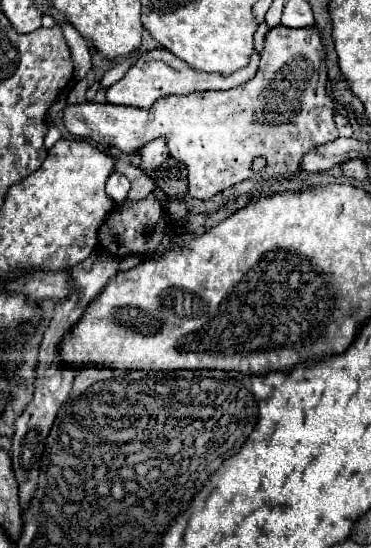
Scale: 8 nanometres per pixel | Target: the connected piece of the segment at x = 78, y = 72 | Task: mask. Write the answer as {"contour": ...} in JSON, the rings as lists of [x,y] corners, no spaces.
{"contour":[[[57,23],[57,25],[61,25],[65,39],[69,43],[69,49],[71,49],[71,55],[75,61],[75,79],[83,79],[87,75],[87,71],[91,69],[91,55],[89,55],[87,41],[69,23]]]}

